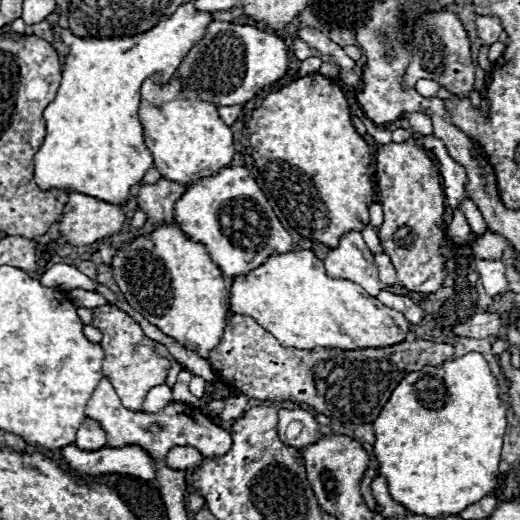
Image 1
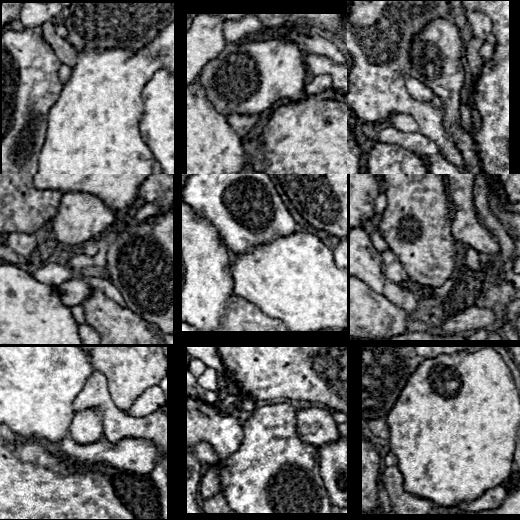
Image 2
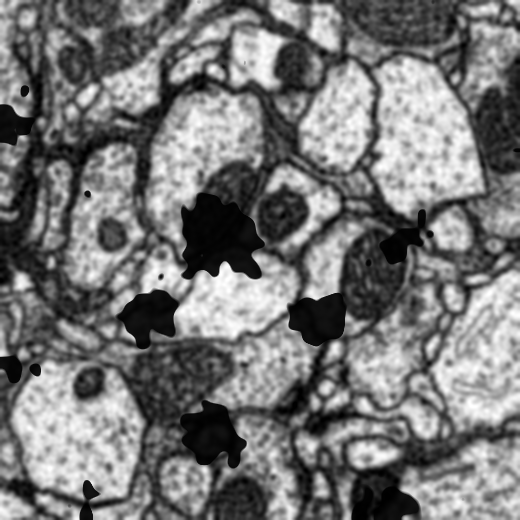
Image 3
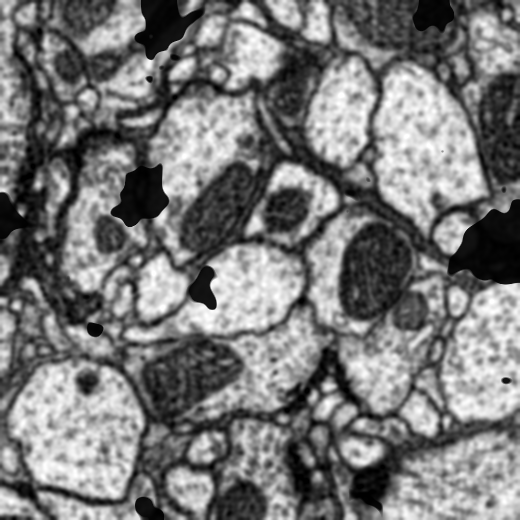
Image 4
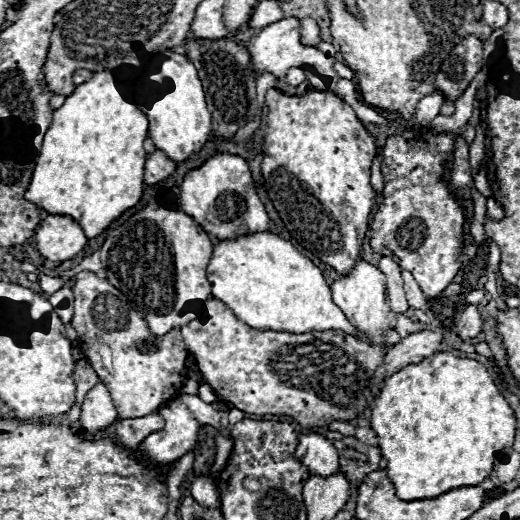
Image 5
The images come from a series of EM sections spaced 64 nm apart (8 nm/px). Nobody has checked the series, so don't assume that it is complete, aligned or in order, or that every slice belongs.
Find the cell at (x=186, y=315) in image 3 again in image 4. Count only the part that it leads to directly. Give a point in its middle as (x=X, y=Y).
(x=248, y=287)

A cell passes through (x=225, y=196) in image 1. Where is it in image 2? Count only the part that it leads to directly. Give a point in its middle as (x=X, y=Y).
(x=235, y=193)

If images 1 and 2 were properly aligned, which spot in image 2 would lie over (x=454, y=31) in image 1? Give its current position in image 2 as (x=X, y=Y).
(x=443, y=31)

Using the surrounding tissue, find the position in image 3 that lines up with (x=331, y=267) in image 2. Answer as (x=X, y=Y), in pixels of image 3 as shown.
(x=196, y=283)

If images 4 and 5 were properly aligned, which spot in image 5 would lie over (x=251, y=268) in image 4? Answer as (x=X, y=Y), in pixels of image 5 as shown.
(x=268, y=268)

